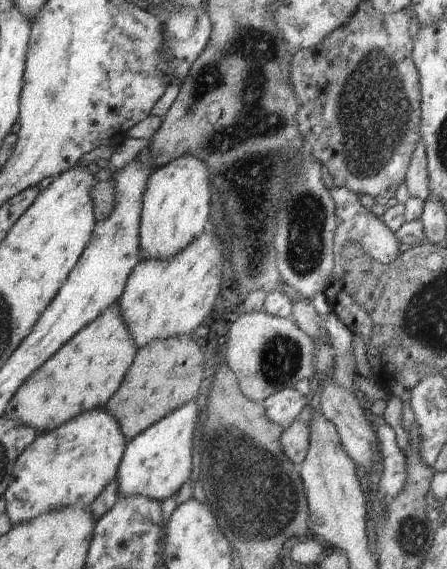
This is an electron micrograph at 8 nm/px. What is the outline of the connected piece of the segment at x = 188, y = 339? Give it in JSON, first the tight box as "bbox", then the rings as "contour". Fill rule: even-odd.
{"bbox":[105,334,206,443],"contour":[[[198,334],[154,339],[137,351],[118,391],[105,406],[118,421],[127,443],[200,395],[198,391],[206,381],[206,370],[204,347],[196,343]]]}

